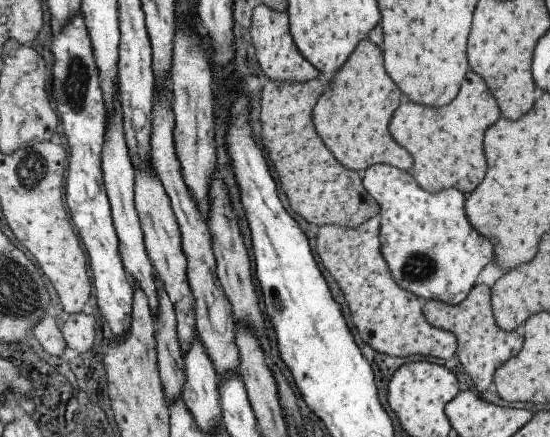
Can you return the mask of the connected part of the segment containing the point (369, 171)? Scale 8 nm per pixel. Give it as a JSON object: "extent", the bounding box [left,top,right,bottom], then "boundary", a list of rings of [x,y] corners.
{"extent":[361,163,494,306],"boundary":[[[378,163],[369,166],[361,174],[364,190],[379,206],[379,240],[381,255],[386,262],[392,280],[404,290],[424,301],[440,301],[454,306],[460,304],[475,285],[478,272],[492,260],[494,252],[488,240],[474,232],[464,216],[464,196],[456,190],[426,192],[420,188],[410,172],[402,172],[390,165]]]}

